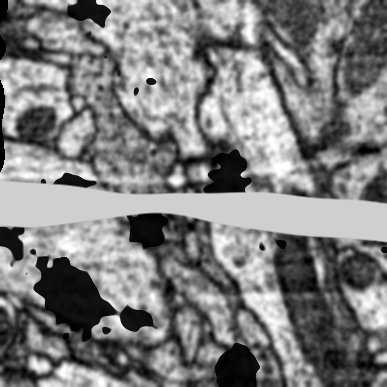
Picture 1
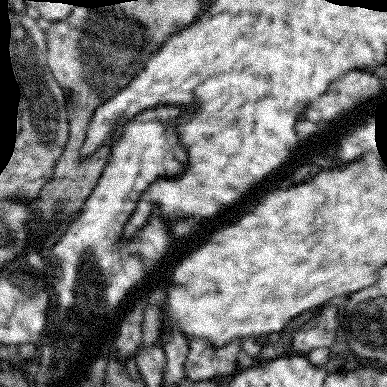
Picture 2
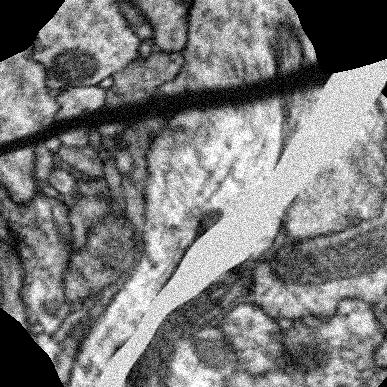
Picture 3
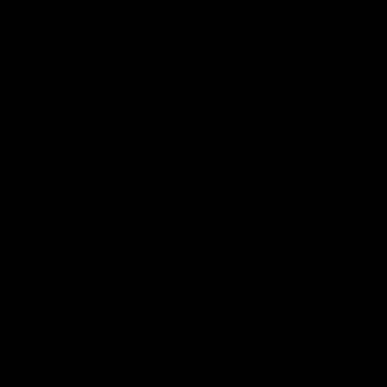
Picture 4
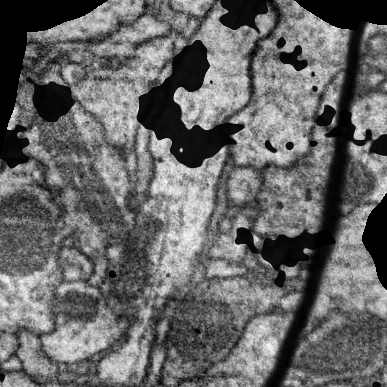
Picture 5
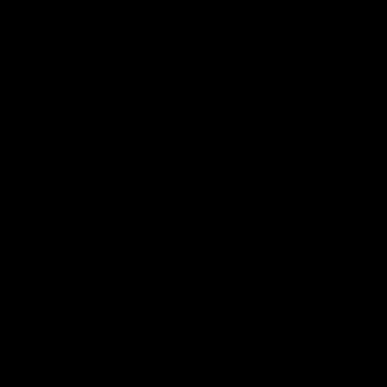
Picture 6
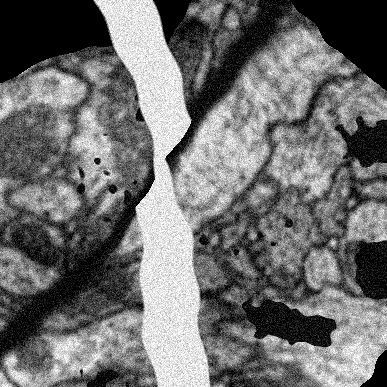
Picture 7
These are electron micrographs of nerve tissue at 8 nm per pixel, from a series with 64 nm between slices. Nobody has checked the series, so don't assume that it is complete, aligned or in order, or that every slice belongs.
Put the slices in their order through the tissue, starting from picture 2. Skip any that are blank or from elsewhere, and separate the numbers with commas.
2, 1, 3, 7, 5

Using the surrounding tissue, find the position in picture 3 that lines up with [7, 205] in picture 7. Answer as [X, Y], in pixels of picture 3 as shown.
[248, 367]

